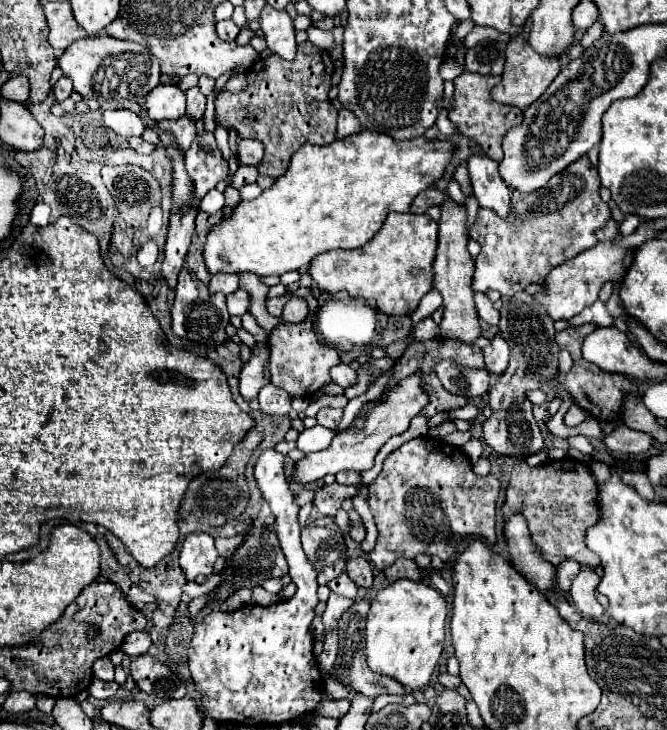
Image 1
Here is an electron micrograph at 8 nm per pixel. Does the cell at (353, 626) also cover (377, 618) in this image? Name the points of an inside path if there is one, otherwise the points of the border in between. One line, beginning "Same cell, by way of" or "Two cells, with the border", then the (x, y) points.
Two cells, with the border (371, 601), (365, 624), (365, 656), (367, 657), (368, 667), (374, 673), (379, 673), (379, 676), (388, 676), (391, 680), (398, 681), (408, 691)

